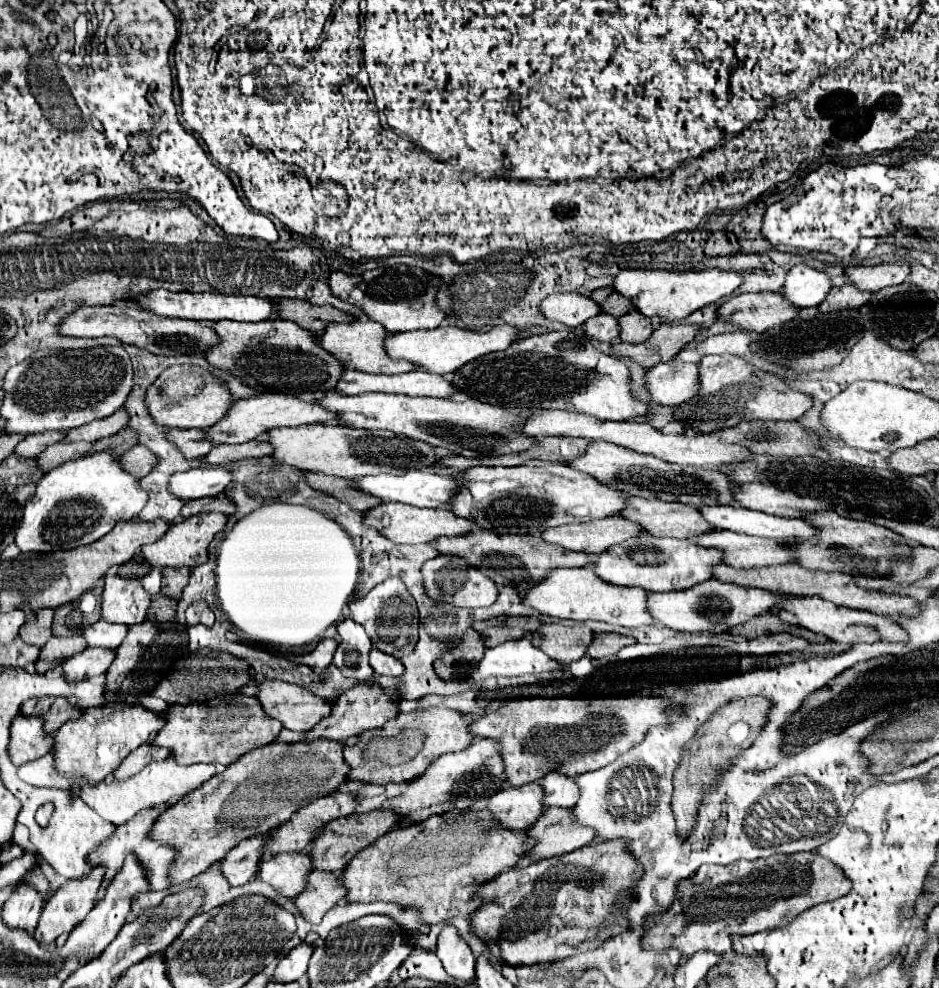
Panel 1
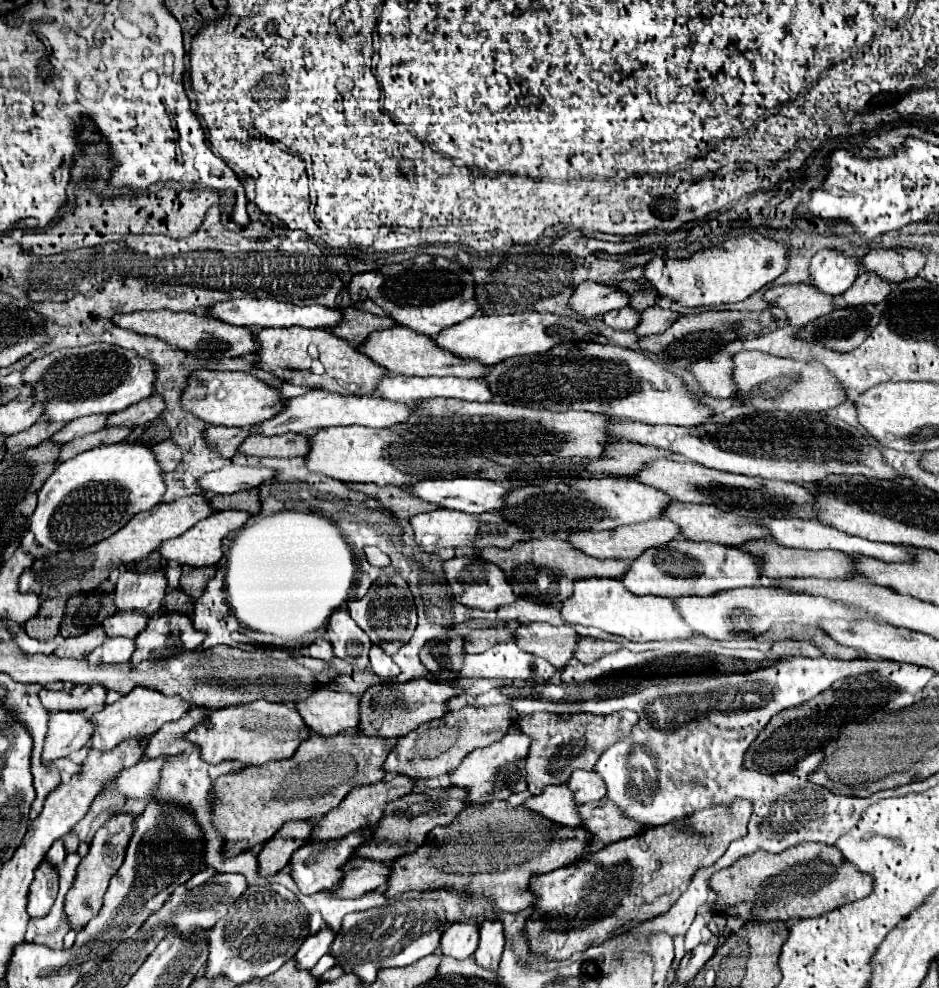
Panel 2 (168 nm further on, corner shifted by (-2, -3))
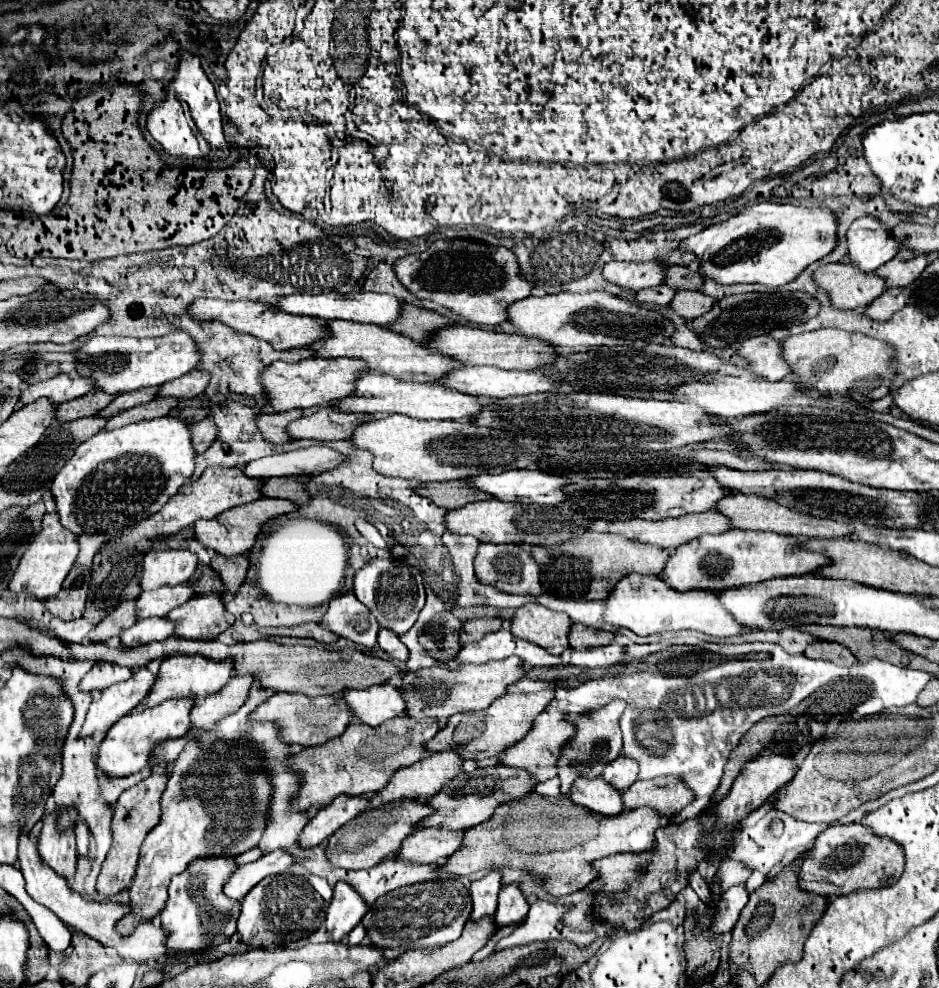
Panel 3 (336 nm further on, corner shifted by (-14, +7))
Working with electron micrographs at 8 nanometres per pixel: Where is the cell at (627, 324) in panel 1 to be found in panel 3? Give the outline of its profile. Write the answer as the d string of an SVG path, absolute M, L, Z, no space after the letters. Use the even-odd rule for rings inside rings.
M678 290L674 300L670 302L670 308L674 312L678 312L680 316L692 320L692 318L698 318L702 314L706 314L712 306L714 306L716 298L712 296L706 296L702 292L692 292L692 290Z

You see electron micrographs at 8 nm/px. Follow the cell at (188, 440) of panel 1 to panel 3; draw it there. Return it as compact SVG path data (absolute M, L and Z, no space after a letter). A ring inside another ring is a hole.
M286 410L286 412L272 412L272 414L260 414L256 418L258 428L262 430L264 438L272 444L286 444L290 442L290 434L288 434L288 424L294 422L296 418L304 416L302 410Z

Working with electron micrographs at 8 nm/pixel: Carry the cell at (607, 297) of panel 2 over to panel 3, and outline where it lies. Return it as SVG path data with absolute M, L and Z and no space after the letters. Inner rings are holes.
M648 260L648 262L608 262L604 266L606 280L628 288L628 290L644 290L652 286L664 284L664 266L662 260Z

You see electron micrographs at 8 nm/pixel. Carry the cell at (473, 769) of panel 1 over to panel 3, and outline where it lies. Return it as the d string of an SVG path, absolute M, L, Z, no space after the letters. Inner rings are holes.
M548 708L536 718L534 728L528 732L528 736L504 752L502 764L514 766L520 770L528 770L536 782L556 778L558 776L556 762L560 758L560 750L568 742L568 738L572 738L572 734L576 734L576 724L566 718L566 712L556 710L556 708Z

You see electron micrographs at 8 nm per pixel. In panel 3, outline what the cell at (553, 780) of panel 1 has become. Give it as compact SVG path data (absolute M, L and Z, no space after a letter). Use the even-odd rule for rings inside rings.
M618 756L614 762L608 762L604 766L602 778L606 782L610 782L614 788L618 790L626 790L628 786L632 786L638 778L638 766L632 758L628 756Z

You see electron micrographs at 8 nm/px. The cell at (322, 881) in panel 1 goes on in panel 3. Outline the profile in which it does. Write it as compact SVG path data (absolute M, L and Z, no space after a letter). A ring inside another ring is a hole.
M422 828L408 836L394 858L408 862L444 862L452 856L464 840L464 830L444 830L444 828Z

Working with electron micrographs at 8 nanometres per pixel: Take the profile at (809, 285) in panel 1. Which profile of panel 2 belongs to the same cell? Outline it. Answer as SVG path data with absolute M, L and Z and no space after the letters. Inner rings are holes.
M820 250L810 262L810 284L828 296L844 294L858 276L858 260L836 250Z

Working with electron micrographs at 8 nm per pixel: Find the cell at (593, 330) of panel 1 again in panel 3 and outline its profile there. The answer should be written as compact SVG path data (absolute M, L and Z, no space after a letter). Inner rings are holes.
M654 286L654 288L648 288L648 290L640 290L636 292L636 300L638 302L652 302L652 304L662 304L662 306L668 306L674 298L676 290L672 290L672 286Z

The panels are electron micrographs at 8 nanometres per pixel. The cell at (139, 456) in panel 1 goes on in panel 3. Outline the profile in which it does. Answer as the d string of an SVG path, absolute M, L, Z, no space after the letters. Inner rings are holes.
M204 418L196 424L192 424L192 442L194 442L194 448L198 450L198 454L206 452L216 438L218 438L218 430L216 430L212 418Z

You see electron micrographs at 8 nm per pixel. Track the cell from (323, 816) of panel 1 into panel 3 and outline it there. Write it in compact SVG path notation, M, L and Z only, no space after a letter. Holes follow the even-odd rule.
M434 752L422 762L416 762L404 770L398 770L390 784L378 792L382 804L400 798L426 798L430 800L452 778L458 776L464 760L454 752Z

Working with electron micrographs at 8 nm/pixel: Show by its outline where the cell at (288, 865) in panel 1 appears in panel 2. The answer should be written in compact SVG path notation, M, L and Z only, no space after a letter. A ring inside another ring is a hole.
M362 828L358 832L352 832L340 840L330 840L330 842L320 842L320 844L304 844L300 846L294 854L292 860L288 860L288 868L290 868L290 876L296 882L296 886L300 888L302 894L316 894L322 890L330 890L338 884L342 872L340 868L352 858L354 848L370 834L368 828Z

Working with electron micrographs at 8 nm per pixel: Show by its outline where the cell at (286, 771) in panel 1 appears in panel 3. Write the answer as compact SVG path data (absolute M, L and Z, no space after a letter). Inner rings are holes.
M400 716L388 720L378 728L362 722L352 722L344 734L328 740L324 746L304 748L290 758L290 766L302 772L302 790L296 808L316 810L320 806L328 806L328 802L340 794L362 796L380 792L396 770L412 766L424 758L426 742L432 740L440 730L442 726L432 718L412 720L408 716Z

